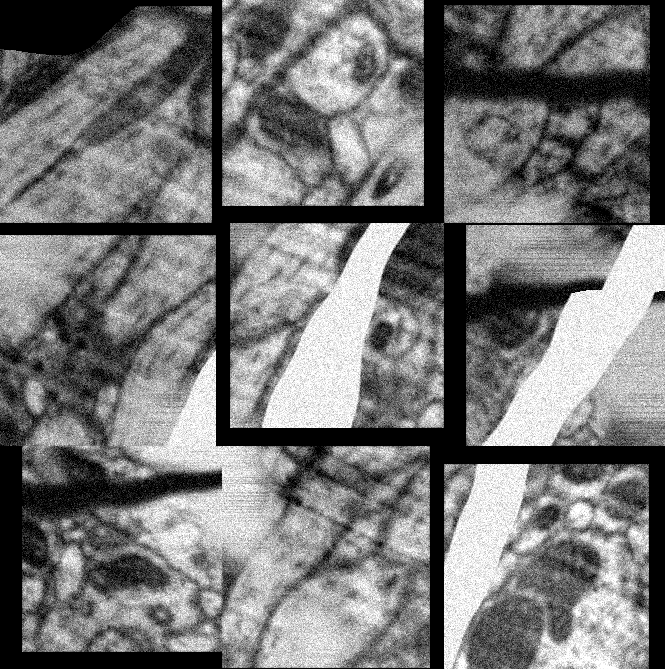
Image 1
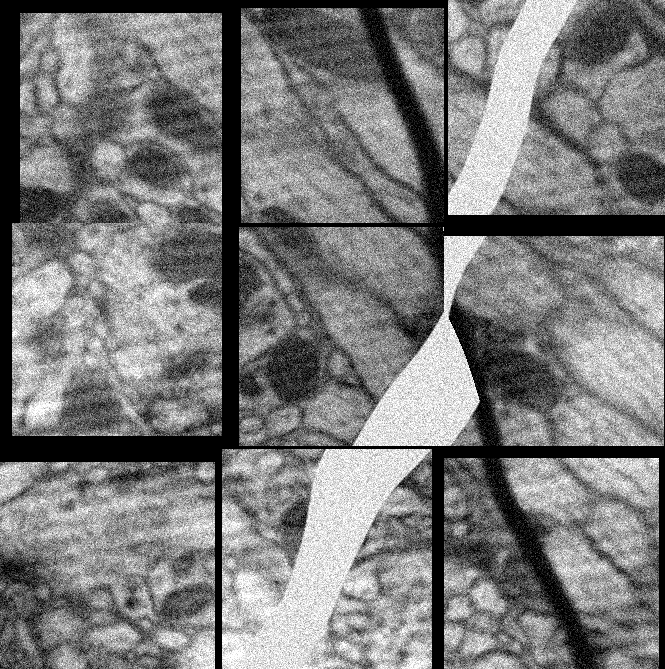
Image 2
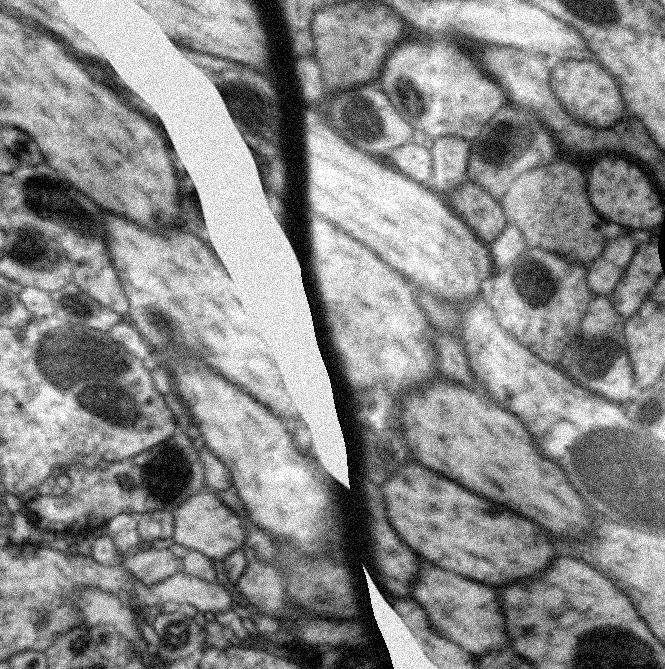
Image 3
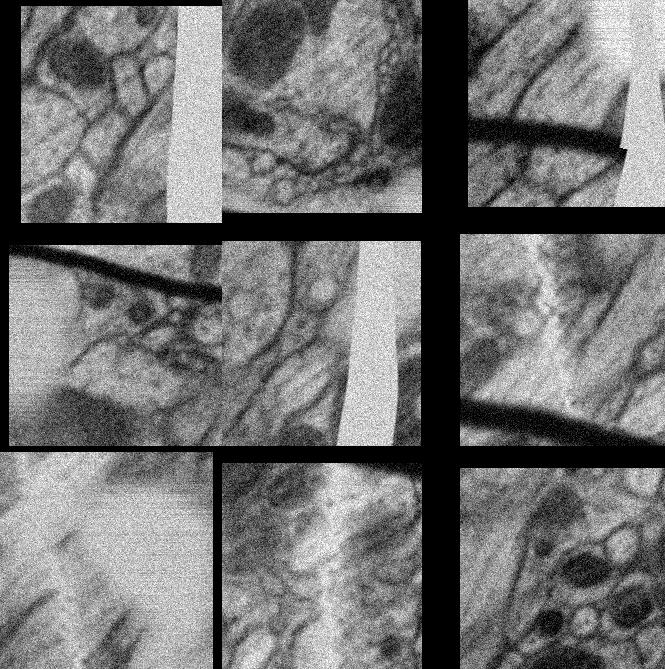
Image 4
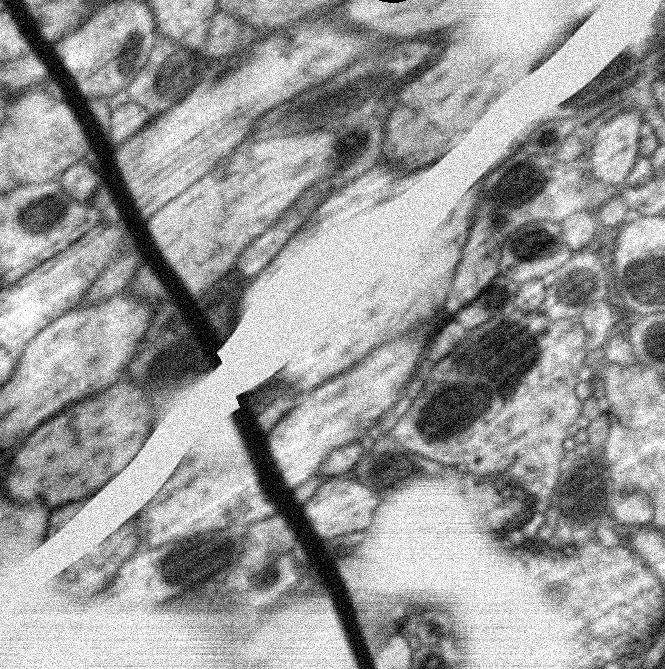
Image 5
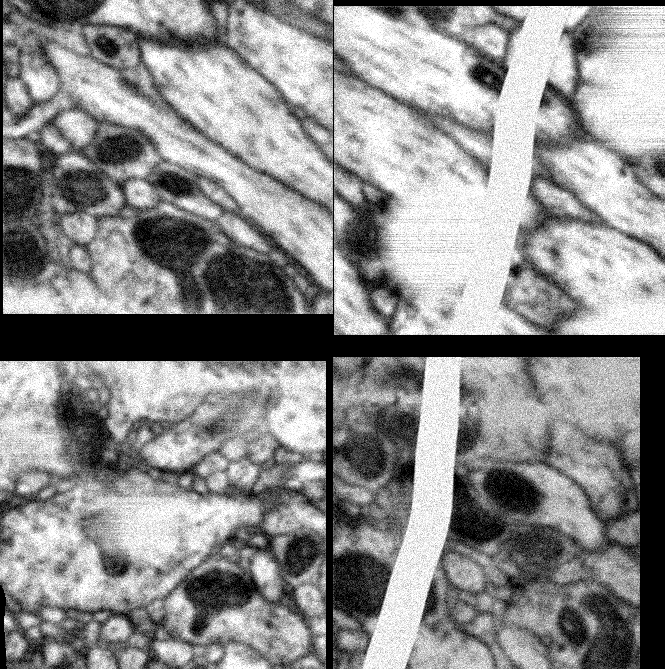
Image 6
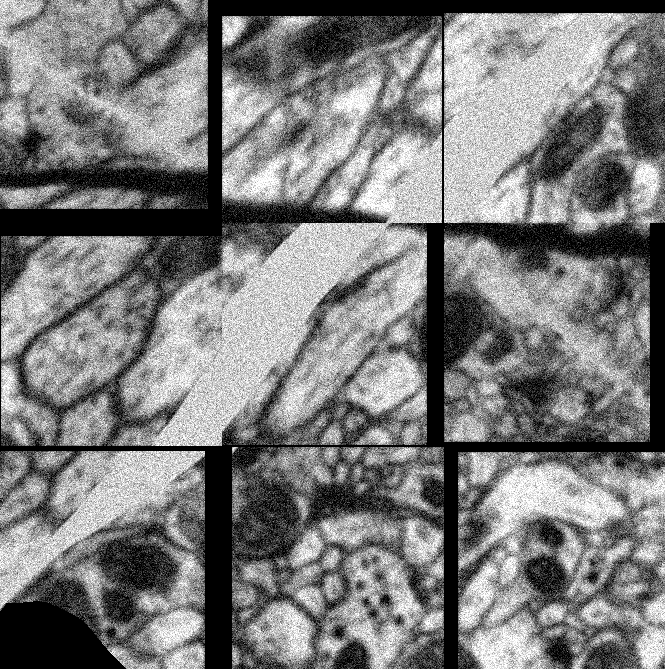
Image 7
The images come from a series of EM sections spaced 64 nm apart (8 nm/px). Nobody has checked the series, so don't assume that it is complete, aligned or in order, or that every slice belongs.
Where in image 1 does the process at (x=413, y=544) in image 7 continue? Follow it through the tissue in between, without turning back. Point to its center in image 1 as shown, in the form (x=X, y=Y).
(x=28, y=595)

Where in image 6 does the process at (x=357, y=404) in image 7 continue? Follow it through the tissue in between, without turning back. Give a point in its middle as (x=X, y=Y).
(x=306, y=423)

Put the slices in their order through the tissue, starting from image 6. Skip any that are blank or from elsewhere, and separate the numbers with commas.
6, 1, 4, 5, 3, 2, 7

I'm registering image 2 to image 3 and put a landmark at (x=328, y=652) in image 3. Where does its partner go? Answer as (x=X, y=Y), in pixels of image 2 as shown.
(x=502, y=555)

